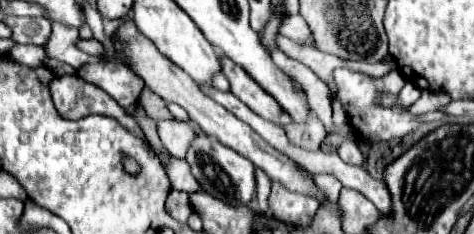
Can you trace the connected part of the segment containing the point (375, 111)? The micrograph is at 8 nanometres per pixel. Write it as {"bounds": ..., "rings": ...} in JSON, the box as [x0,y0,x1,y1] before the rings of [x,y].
{"bounds":[333,67,425,143],"rings":[[[337,67],[333,71],[333,81],[337,85],[337,97],[345,109],[345,113],[349,115],[351,127],[355,129],[357,135],[369,139],[371,143],[379,143],[379,141],[389,141],[389,139],[401,139],[413,131],[417,131],[421,125],[425,125],[425,119],[419,119],[417,115],[409,113],[407,107],[403,105],[393,105],[393,107],[383,107],[379,103],[379,95],[381,93],[389,93],[389,95],[397,95],[403,85],[407,83],[407,79],[403,79],[401,73],[389,73],[381,79],[369,77],[361,71],[353,71],[349,67]]]}

